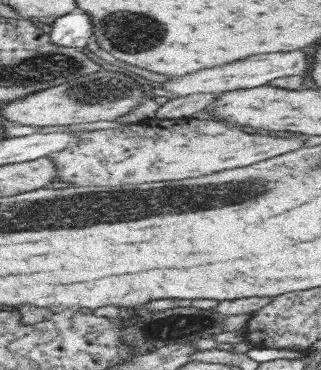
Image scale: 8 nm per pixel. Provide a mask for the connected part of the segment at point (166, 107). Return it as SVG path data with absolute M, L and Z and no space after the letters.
M199 93L187 96L176 96L174 99L168 100L160 105L155 117L159 120L178 119L191 116L201 110L207 110L208 105L212 103L218 94Z

